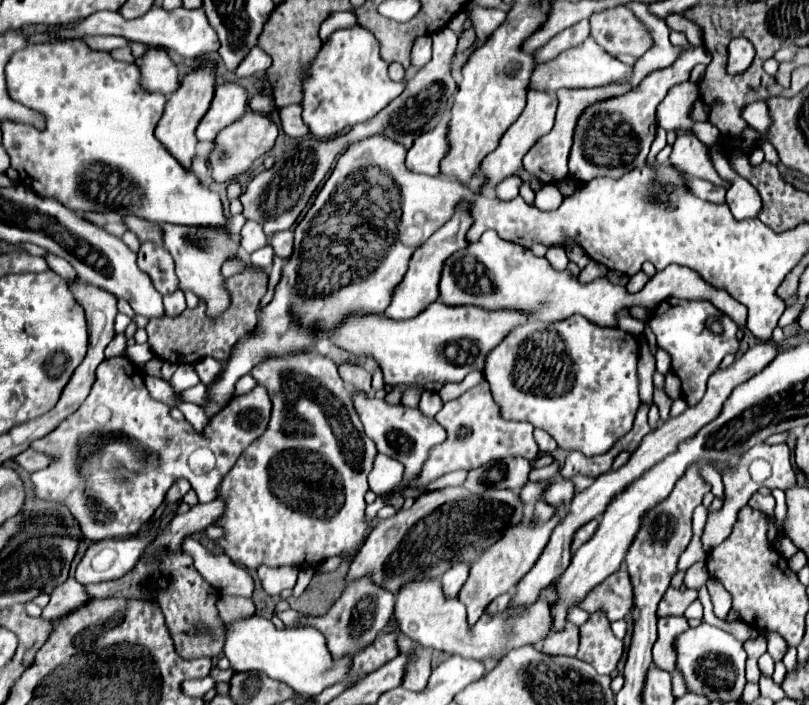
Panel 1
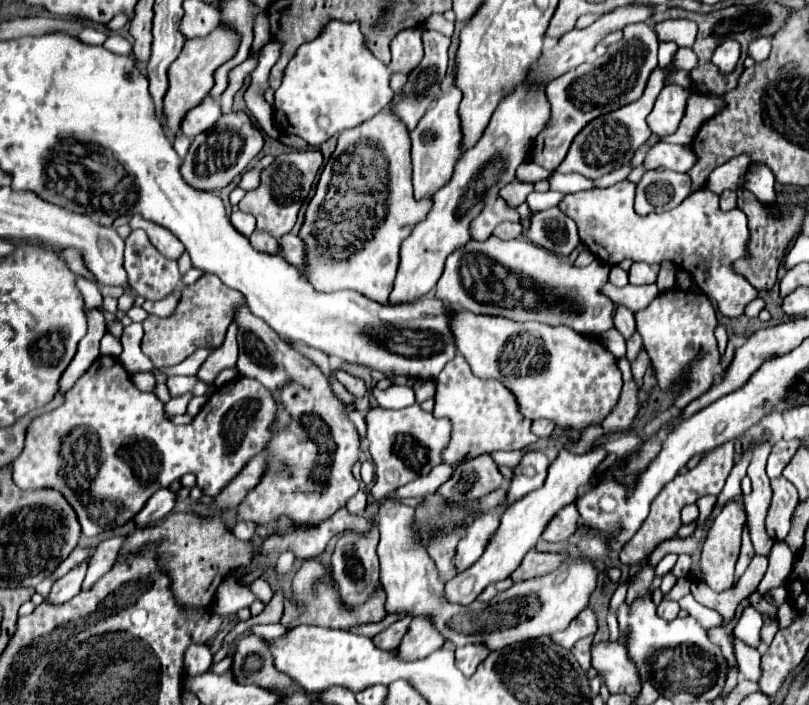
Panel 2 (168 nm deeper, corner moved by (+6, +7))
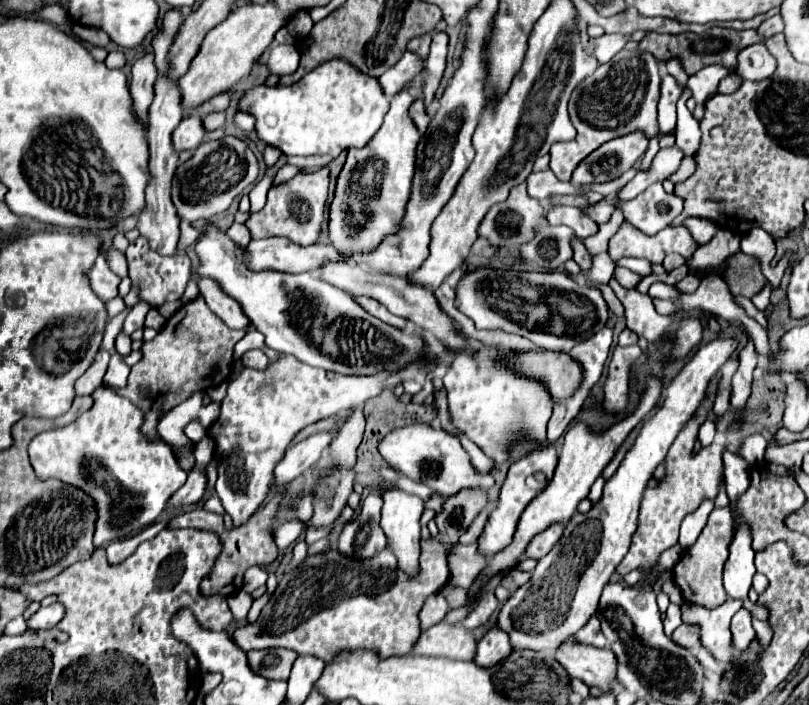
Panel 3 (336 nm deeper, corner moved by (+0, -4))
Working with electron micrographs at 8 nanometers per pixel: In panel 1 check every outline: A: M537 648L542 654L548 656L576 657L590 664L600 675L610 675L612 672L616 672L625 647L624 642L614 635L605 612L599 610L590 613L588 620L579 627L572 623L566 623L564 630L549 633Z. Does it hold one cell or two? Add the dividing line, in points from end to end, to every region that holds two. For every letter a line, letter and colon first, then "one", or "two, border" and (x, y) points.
A: two, border (579, 627), (578, 647), (575, 656)

